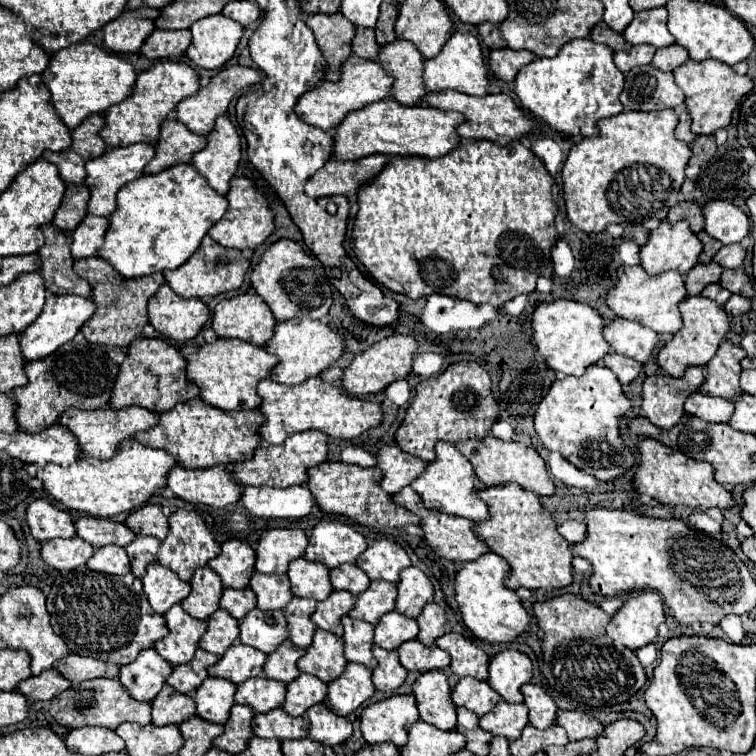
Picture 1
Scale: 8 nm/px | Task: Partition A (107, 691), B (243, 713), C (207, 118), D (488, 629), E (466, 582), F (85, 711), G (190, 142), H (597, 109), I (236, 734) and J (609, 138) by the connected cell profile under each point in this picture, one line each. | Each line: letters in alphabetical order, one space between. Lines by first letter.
A F
B I
C
D E
G
H
J

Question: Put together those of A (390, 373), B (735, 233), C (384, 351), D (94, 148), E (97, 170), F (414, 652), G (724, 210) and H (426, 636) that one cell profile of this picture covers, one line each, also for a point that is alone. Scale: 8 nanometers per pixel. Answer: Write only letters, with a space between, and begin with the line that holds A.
A C
B G
D
E
F
H

